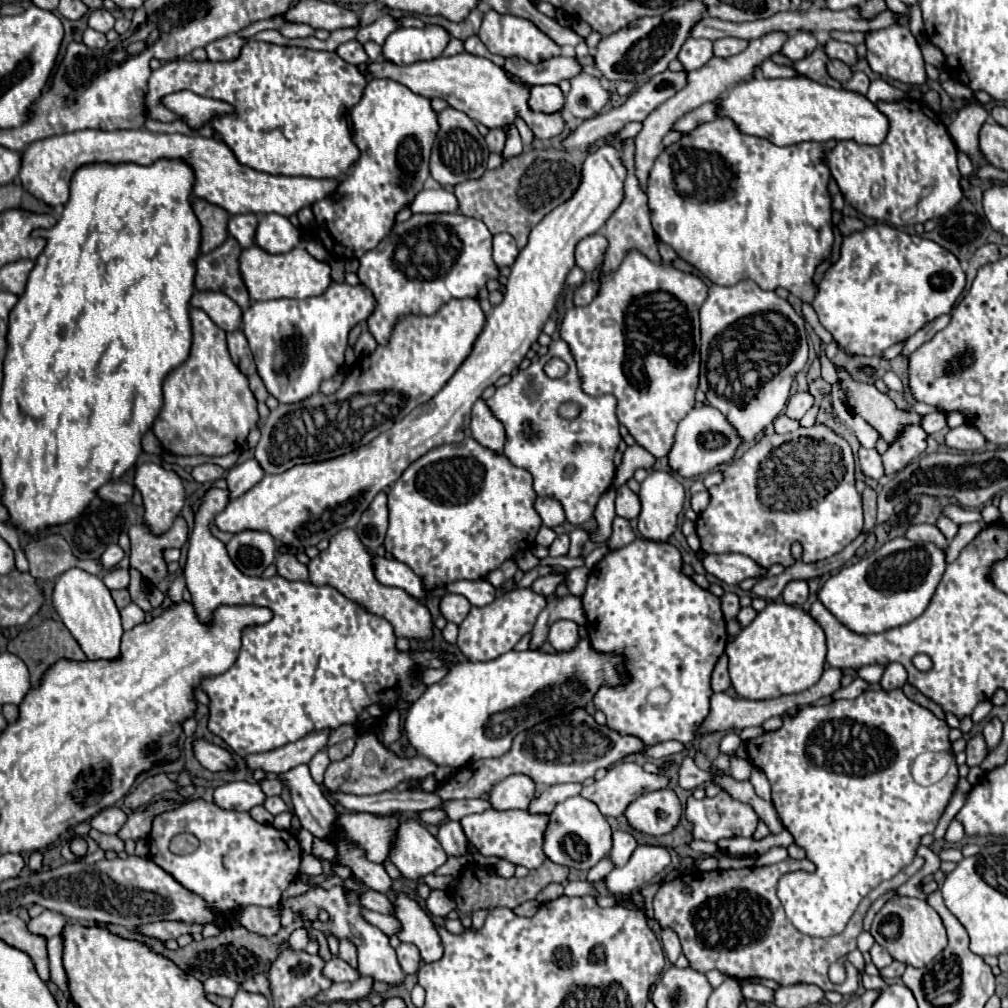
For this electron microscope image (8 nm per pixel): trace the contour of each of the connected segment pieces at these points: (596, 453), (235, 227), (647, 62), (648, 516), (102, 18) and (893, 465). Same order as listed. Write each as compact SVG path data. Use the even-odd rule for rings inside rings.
M551 341L547 355L543 355L537 363L531 363L525 371L519 371L511 377L511 381L495 391L491 399L485 401L491 413L503 423L505 433L507 433L507 443L505 443L505 457L521 469L527 469L533 477L533 489L539 497L553 497L563 505L563 511L567 515L567 521L573 525L581 525L593 517L593 509L599 501L599 497L611 487L613 477L615 477L615 463L613 455L617 451L617 445L621 441L619 435L619 421L615 417L615 397L613 395L603 395L603 397L589 397L581 391L581 381L577 377L577 367L575 361L569 353L569 347L565 341ZM559 357L569 365L569 371L561 379L549 379L543 373L543 365ZM563 401L577 401L577 403L587 403L587 409L581 411L581 415L573 421L565 421L557 415L559 403Z
M253 213L249 215L231 215L229 217L229 235L233 239L237 239L237 243L247 249L253 245L253 237L255 237L255 229L257 229L257 217Z
M687 1L685 5L669 9L659 17L641 17L633 25L611 33L597 43L593 55L595 69L609 81L633 81L639 85L647 83L653 75L663 73L669 67L669 63L677 57L681 45L689 37L693 21L699 21L703 15L705 9L701 9L701 1Z
M651 471L639 491L639 533L651 541L667 541L683 509L683 485L667 471Z
M95 9L89 15L89 27L95 31L107 33L109 29L113 29L113 25L115 25L115 17L107 9Z
M907 425L907 427L903 427L901 433L897 435L897 439L883 453L885 473L891 475L891 473L903 469L905 465L909 465L911 461L919 459L919 455L927 447L925 439L927 439L927 435L925 435L925 431L919 425Z

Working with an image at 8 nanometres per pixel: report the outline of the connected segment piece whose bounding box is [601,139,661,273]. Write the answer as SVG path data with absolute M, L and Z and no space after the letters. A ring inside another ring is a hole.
M623 139L621 141L621 149L619 149L619 157L627 169L627 179L625 179L625 195L621 205L615 209L615 213L607 219L605 227L601 229L601 233L607 237L609 247L605 253L605 263L601 273L605 273L605 269L617 269L617 265L621 263L621 257L625 257L625 253L629 249L641 249L641 253L645 253L651 261L661 261L659 251L657 251L657 239L655 233L651 229L649 223L649 207L647 207L647 195L645 189L641 187L637 175L635 175L635 141L633 139Z

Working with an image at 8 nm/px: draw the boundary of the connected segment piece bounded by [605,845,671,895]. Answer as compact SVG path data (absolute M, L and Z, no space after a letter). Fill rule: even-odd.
M639 845L631 859L623 867L615 867L607 877L607 889L615 895L629 895L633 889L641 889L655 875L663 873L671 863L671 855L667 847L655 845Z

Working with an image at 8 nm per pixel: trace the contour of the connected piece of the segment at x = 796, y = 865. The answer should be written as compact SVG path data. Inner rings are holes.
M915 857L911 865L907 865L899 875L895 875L891 881L883 881L877 885L857 907L853 917L849 919L843 933L835 937L809 937L795 929L777 897L777 881L793 871L807 871L813 873L815 865L809 859L801 861L781 861L767 867L755 867L755 869L729 869L729 871L693 871L689 875L677 877L655 893L653 897L653 911L655 919L661 923L661 927L671 927L683 947L683 955L689 959L689 965L701 973L707 973L711 969L719 969L725 975L731 975L735 979L773 979L779 985L795 985L795 983L813 983L821 987L823 991L839 991L841 995L853 995L859 987L859 973L857 969L845 961L847 979L843 985L835 985L827 977L827 969L837 959L845 959L849 951L857 947L857 937L863 931L863 919L869 911L871 903L877 901L885 891L897 889L903 885L909 877L913 877L921 867L925 859ZM689 885L691 893L683 893L683 887Z

